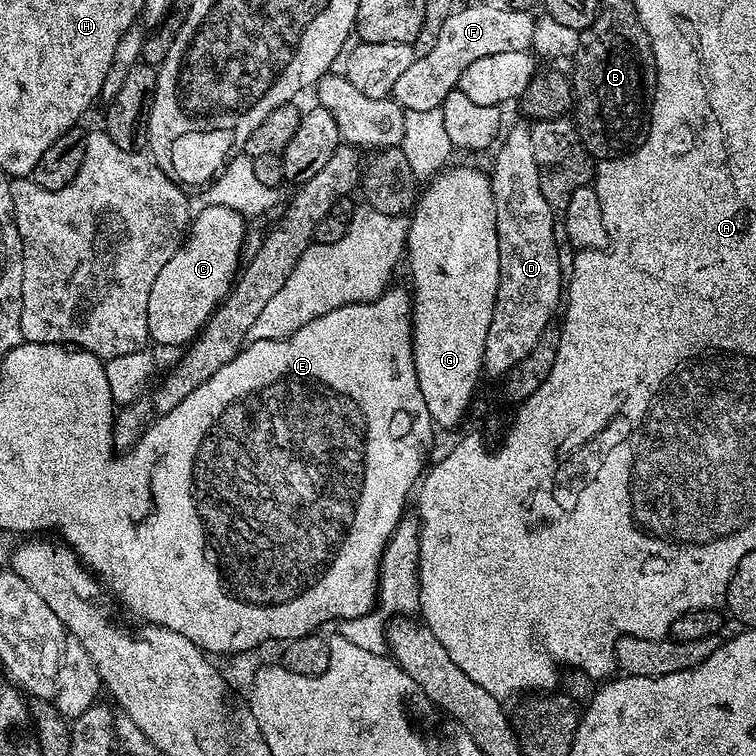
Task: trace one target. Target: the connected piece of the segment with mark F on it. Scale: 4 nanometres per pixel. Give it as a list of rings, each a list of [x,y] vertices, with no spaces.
[[[472,4],[469,8],[457,7],[442,22],[438,38],[425,56],[416,61],[394,82],[391,99],[405,110],[434,110],[444,103],[459,85],[462,70],[478,58],[494,54],[522,52],[532,47],[534,16],[531,12],[511,12],[492,4]]]

